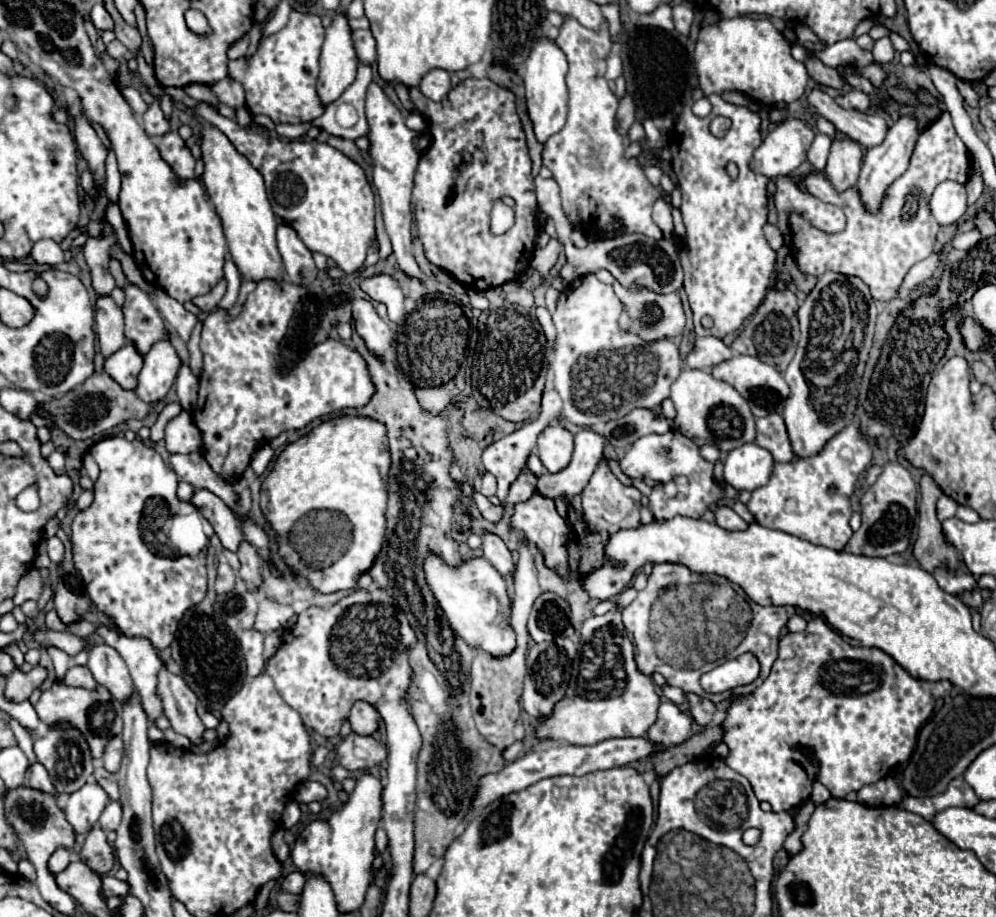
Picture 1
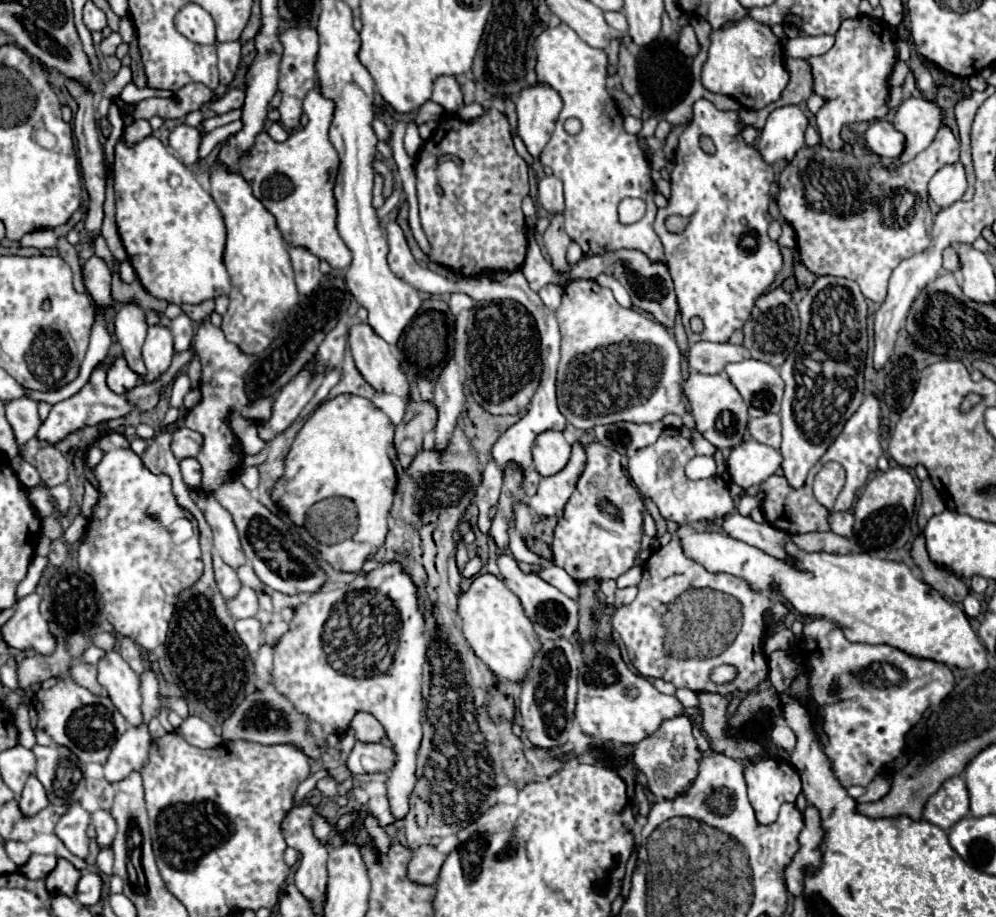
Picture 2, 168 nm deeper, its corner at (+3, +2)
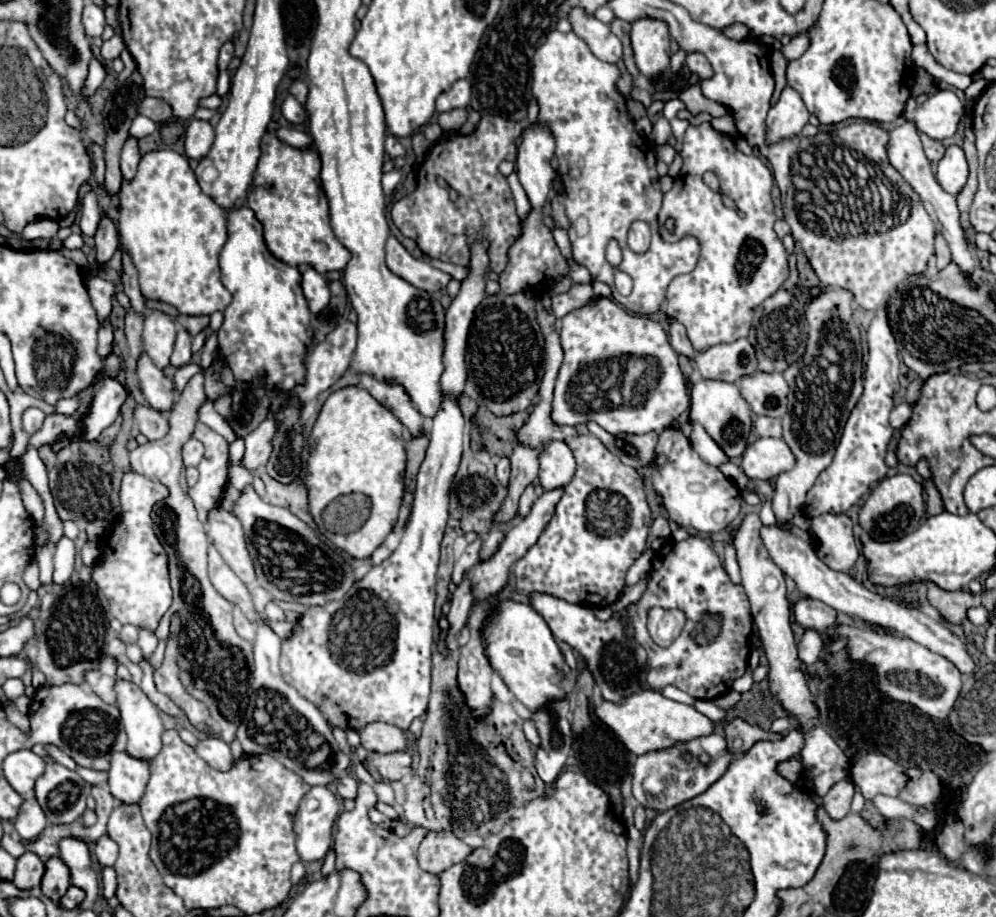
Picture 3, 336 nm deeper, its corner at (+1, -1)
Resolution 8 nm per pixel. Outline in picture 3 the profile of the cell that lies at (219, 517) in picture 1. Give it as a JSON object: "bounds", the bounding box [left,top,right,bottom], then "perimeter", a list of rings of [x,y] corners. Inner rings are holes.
{"bounds":[208,507,254,583],"perimeter":[[[216,507],[210,511],[208,517],[208,529],[210,529],[210,541],[216,545],[224,561],[230,565],[230,569],[244,581],[254,583],[254,563],[246,551],[246,537],[242,531],[242,525],[238,519],[224,511],[222,507]]]}

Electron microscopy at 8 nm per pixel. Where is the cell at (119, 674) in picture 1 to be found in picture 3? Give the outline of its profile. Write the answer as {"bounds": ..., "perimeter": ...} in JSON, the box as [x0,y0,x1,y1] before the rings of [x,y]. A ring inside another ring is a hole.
{"bounds":[116,679,164,763],"perimeter":[[[118,679],[116,695],[118,709],[122,713],[122,725],[128,733],[126,753],[150,763],[162,749],[164,723],[160,713],[156,705],[146,697],[146,693],[130,681]]]}

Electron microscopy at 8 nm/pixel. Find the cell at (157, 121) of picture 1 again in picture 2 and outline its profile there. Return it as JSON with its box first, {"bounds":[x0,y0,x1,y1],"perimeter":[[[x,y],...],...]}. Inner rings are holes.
{"bounds":[122,120,152,144],"perimeter":[[[136,120],[134,124],[130,124],[130,126],[126,126],[124,128],[124,132],[122,132],[122,136],[124,136],[124,140],[128,142],[128,144],[136,144],[136,142],[140,142],[142,138],[146,138],[146,136],[150,136],[152,134],[152,128],[150,128],[150,122],[148,120]]]}

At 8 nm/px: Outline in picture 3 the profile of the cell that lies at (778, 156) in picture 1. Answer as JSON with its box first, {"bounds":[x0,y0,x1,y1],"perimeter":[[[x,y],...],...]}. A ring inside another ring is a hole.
{"bounds":[768,85,808,143],"perimeter":[[[790,85],[784,87],[778,101],[768,111],[768,143],[774,143],[784,137],[798,135],[802,127],[808,123],[808,109],[802,103],[802,97],[798,91],[794,91]]]}

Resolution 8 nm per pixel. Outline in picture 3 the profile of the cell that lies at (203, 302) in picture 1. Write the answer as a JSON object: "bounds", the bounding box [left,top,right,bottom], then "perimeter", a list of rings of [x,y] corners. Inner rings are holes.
{"bounds":[176,315,210,337],"perimeter":[[[180,315],[178,319],[176,319],[192,337],[194,335],[198,335],[200,331],[204,331],[206,327],[208,327],[208,323],[210,323],[210,317],[206,317],[206,315],[200,315],[200,317],[190,317],[190,315]]]}

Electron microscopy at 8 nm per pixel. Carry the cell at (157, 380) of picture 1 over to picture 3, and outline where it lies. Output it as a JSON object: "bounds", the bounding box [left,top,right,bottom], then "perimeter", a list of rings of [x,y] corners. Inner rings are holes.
{"bounds":[142,311,176,369],"perimeter":[[[148,311],[142,337],[146,353],[154,365],[158,369],[168,367],[176,339],[176,321],[162,311]]]}

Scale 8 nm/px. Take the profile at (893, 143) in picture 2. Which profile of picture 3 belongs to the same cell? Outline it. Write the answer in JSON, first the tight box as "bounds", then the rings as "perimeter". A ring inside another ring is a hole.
{"bounds":[888,121,980,273],"perimeter":[[[906,121],[902,127],[890,131],[888,159],[890,159],[890,165],[892,165],[892,167],[906,179],[906,183],[918,193],[918,197],[920,197],[920,201],[924,203],[928,215],[930,215],[930,217],[934,219],[934,223],[936,223],[936,231],[946,237],[946,241],[948,241],[948,245],[950,245],[950,251],[952,251],[952,261],[954,261],[964,273],[974,271],[974,269],[980,265],[980,261],[978,261],[976,251],[972,249],[972,245],[968,245],[966,235],[964,235],[964,231],[962,231],[962,227],[960,227],[960,221],[958,221],[960,213],[958,213],[956,197],[950,195],[950,193],[946,193],[946,191],[940,187],[940,183],[936,181],[936,175],[934,175],[934,171],[932,171],[932,165],[930,165],[928,157],[924,155],[920,137],[918,137],[918,133],[916,133],[916,127],[912,125],[910,121]]]}

